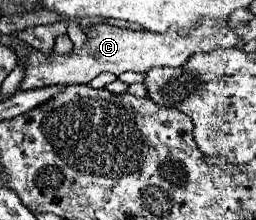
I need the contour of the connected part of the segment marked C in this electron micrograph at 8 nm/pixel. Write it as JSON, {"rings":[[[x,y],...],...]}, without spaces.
{"rings":[[[204,19],[198,27],[190,29],[188,35],[178,33],[152,33],[152,31],[130,31],[112,27],[108,23],[96,23],[86,33],[86,43],[80,49],[74,49],[70,55],[58,55],[52,51],[44,55],[28,47],[26,65],[24,65],[24,79],[18,89],[38,89],[48,85],[68,85],[68,83],[90,83],[100,73],[114,73],[120,75],[124,71],[150,71],[152,67],[180,67],[192,57],[194,53],[206,53],[220,47],[236,47],[240,39],[234,35],[232,29],[220,27],[216,19]]]}

